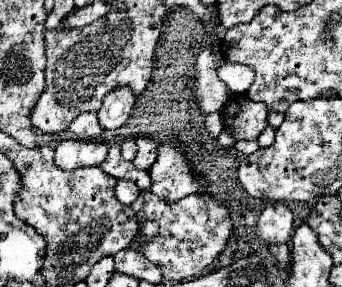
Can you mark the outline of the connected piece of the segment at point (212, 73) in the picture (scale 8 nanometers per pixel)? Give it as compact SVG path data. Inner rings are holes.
M207 47L201 51L197 59L197 95L199 95L199 107L205 113L223 111L223 107L229 103L233 93L229 93L229 87L219 79L217 67L221 63L221 51L217 47Z

